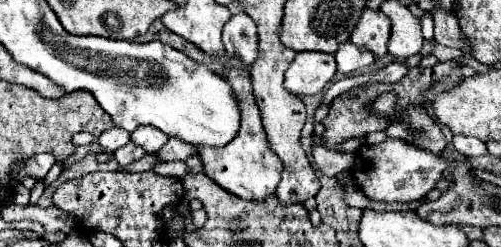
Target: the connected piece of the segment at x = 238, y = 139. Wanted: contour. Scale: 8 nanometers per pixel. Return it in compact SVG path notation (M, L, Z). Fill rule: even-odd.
M230 69L224 73L224 79L232 85L232 89L240 101L242 127L240 127L238 135L234 137L234 141L230 141L230 145L222 147L222 149L210 149L210 147L198 149L202 153L204 173L216 185L220 185L224 191L228 191L240 199L262 203L264 199L274 195L278 181L280 181L282 163L278 161L278 157L274 157L274 153L270 153L270 145L266 145L266 133L262 129L262 119L260 119L260 113L256 109L254 97L252 97L250 73L240 71L240 69Z

